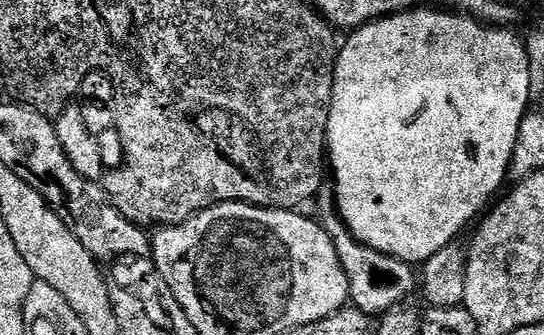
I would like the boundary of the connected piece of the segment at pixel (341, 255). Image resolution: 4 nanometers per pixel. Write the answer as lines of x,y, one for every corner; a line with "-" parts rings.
321,190
318,196
319,203
318,222
321,229
330,237
330,241
336,243
338,259
342,261
342,267
346,269
351,306
357,307
369,317
376,317
389,310
388,295
408,295
412,290
417,290
418,275
413,264
382,253
352,236
351,228
344,223
340,212
336,210
336,200
331,190

